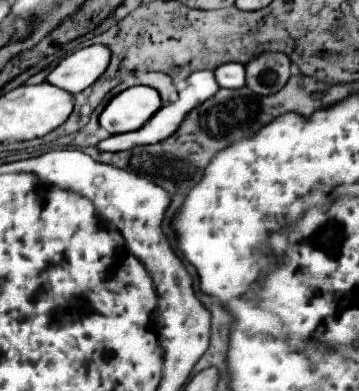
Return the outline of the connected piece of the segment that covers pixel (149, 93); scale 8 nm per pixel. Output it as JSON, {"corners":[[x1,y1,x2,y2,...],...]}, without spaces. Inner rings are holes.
{"corners":[[130,87,118,93,100,113,100,125,110,133,126,133,140,129,158,109,162,99,152,87]]}

